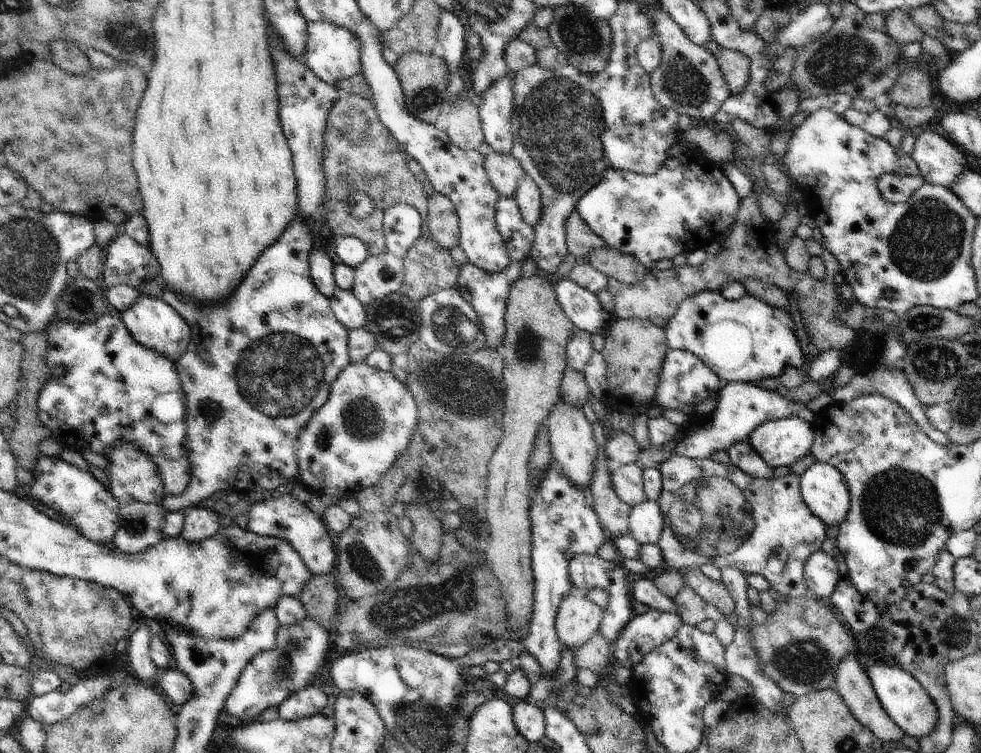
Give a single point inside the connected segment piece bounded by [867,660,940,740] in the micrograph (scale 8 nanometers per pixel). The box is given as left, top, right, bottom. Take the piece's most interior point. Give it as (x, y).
(905, 701)

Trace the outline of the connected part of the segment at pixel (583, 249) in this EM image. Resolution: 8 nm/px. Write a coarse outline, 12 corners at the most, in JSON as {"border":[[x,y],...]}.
{"border":[[576,210],[566,220],[567,252],[587,262],[590,250],[607,247]]}

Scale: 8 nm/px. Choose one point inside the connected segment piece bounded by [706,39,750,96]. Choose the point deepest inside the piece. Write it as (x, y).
(735, 65)

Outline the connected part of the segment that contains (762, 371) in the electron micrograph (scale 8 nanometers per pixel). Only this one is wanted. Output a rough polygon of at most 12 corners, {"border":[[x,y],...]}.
{"border":[[719,290],[664,329],[720,380],[806,368],[789,307]]}

